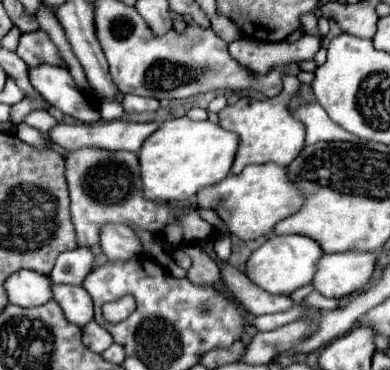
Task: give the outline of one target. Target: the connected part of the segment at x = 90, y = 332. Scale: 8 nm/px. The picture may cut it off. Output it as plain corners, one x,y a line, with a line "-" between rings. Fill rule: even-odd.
94,320
88,322
88,326
82,326
82,342
84,346
88,346
94,352
104,352
114,340
108,334
108,330
104,330
100,324
96,324

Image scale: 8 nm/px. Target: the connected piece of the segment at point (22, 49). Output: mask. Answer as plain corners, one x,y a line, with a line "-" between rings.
34,30
28,34
20,36
20,44
16,54
26,60
26,64
32,66
40,66
40,64
64,64
64,58
60,56
58,46
48,38
48,34
44,30

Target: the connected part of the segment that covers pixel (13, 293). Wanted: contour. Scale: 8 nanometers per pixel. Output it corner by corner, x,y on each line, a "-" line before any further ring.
34,270
14,272
4,286
8,292
8,300
24,308
42,306
52,300
52,280
44,274
36,274

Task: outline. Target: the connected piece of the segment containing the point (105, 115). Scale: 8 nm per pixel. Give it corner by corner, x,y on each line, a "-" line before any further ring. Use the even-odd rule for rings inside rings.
102,102
100,104
100,114
102,114
102,120
120,120
120,118
124,118
124,110
116,102

